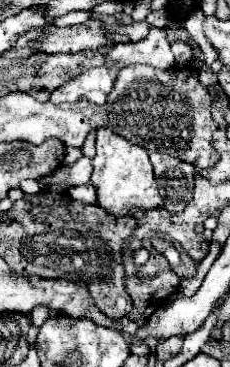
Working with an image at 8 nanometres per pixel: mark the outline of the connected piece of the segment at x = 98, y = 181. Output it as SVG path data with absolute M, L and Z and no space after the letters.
M97 128L97 154L93 158L91 178L93 186L97 188L97 204L113 216L127 216L131 208L153 210L163 204L147 150L111 132L109 128Z

